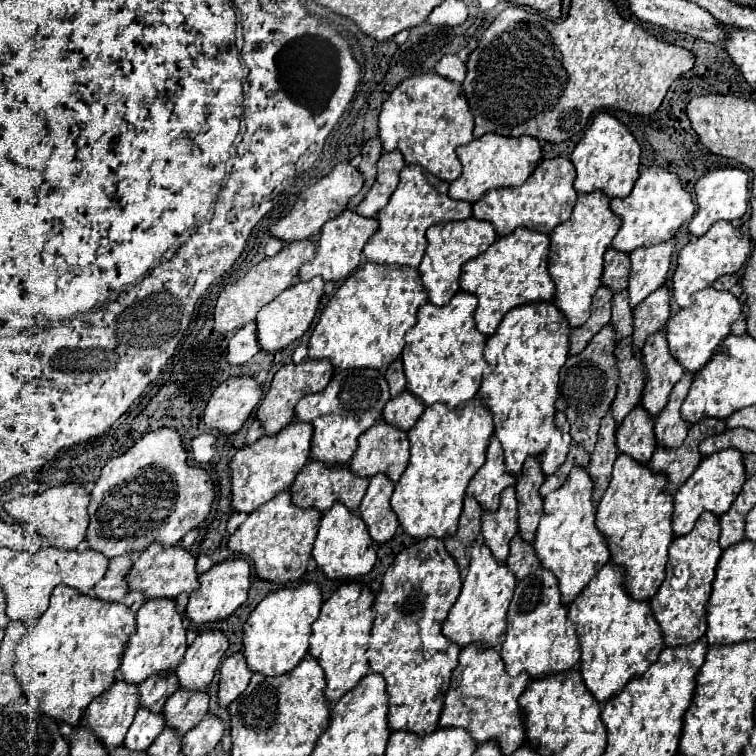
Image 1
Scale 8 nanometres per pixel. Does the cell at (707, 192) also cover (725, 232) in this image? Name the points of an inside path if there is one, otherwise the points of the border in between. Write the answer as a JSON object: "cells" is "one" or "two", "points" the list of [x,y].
{"cells":"two","points":[[691,238],[702,236],[702,234],[705,234],[716,222],[731,222]]}

